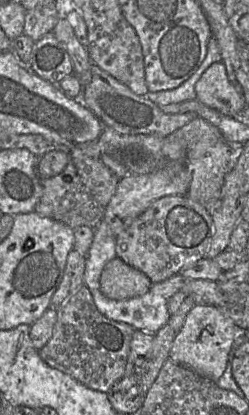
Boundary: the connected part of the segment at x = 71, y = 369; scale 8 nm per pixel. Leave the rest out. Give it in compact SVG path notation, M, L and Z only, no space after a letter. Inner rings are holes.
M85 284L57 309L57 321L48 342L38 354L50 367L62 371L90 389L108 390L122 377L134 373L130 362L130 343L135 328L111 320L97 309Z

